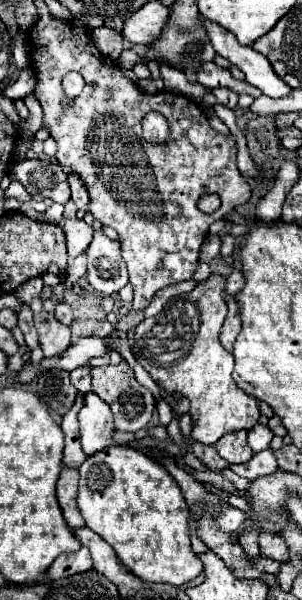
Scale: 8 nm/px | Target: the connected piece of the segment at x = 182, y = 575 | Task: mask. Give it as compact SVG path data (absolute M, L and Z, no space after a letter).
M114 445L80 467L78 507L94 533L112 545L120 561L148 583L190 583L202 573L202 561L190 545L190 509L172 475L144 453Z

